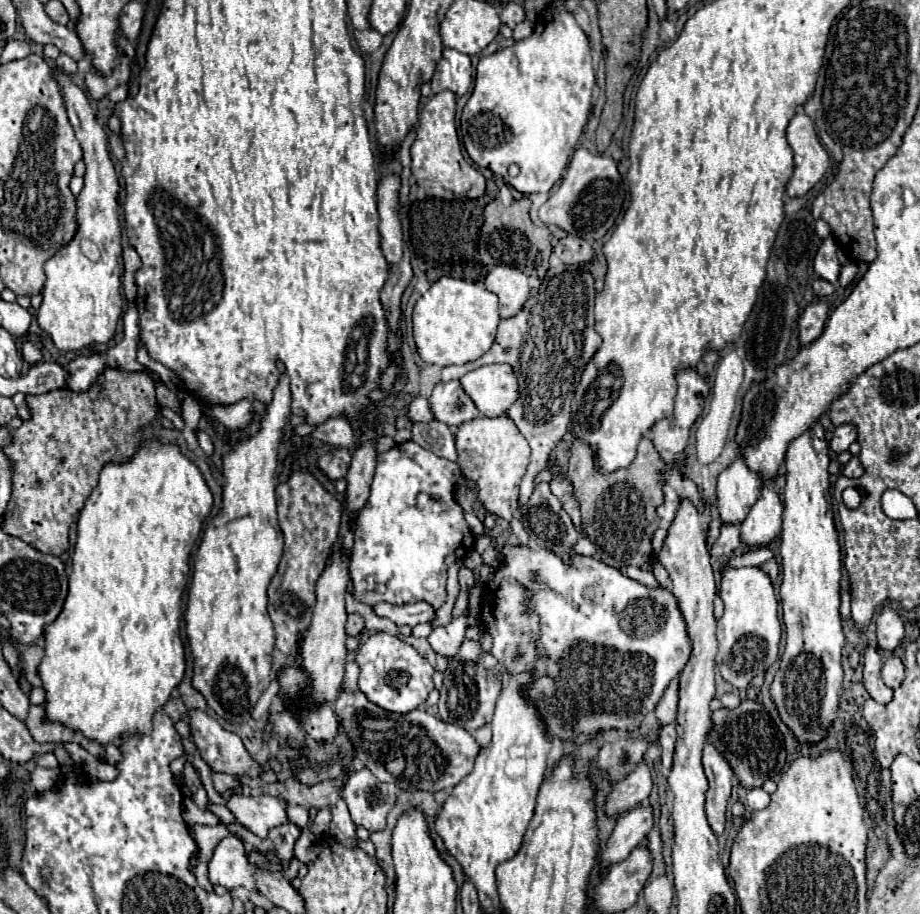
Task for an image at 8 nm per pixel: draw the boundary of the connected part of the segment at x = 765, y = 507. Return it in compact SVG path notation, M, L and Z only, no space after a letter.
M763 487L761 499L749 511L745 523L741 523L741 543L747 547L769 545L781 533L783 503L775 491Z

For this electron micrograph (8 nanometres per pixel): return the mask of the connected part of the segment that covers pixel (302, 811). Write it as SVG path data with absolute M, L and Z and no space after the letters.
M287 805L289 811L289 821L293 821L297 827L307 827L309 823L309 809L301 807L301 805Z

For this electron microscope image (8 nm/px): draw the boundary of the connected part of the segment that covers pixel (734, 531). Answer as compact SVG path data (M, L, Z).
M721 527L721 535L719 535L719 539L713 543L713 547L711 547L711 557L727 557L727 555L731 555L737 547L739 547L741 543L739 543L739 527Z

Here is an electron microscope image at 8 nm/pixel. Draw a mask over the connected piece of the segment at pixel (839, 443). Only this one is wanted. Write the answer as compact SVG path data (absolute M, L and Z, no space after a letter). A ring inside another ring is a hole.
M843 423L843 425L837 425L835 427L835 433L833 433L833 439L831 439L831 449L835 453L841 453L845 449L849 449L849 445L857 439L857 429L849 423Z

